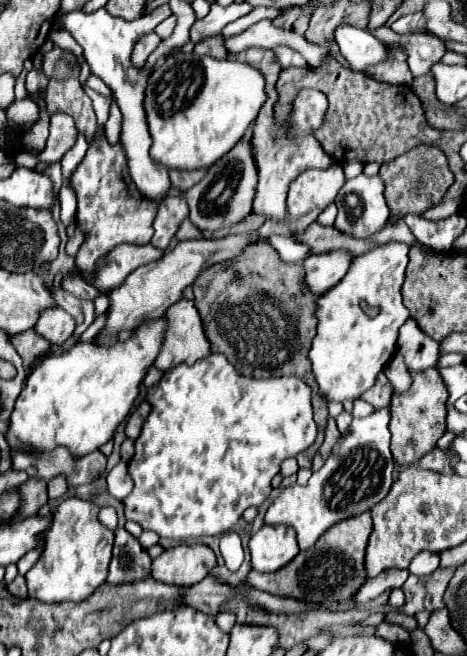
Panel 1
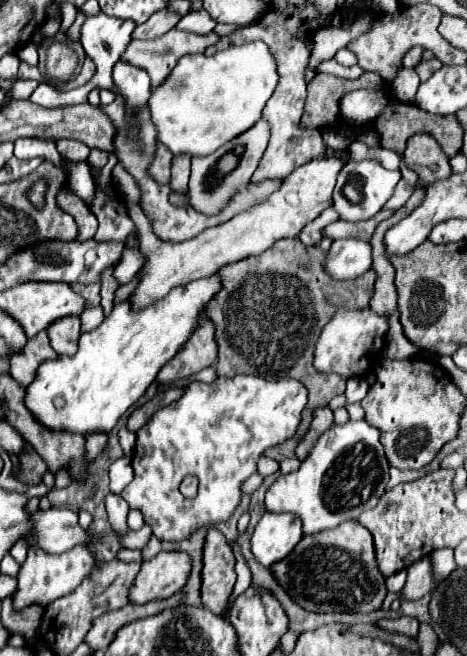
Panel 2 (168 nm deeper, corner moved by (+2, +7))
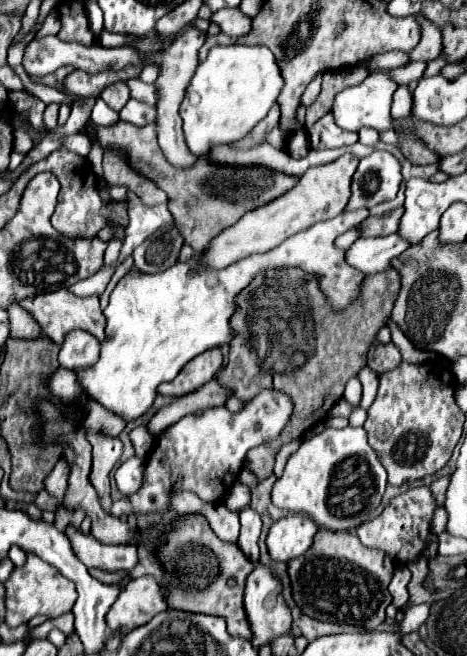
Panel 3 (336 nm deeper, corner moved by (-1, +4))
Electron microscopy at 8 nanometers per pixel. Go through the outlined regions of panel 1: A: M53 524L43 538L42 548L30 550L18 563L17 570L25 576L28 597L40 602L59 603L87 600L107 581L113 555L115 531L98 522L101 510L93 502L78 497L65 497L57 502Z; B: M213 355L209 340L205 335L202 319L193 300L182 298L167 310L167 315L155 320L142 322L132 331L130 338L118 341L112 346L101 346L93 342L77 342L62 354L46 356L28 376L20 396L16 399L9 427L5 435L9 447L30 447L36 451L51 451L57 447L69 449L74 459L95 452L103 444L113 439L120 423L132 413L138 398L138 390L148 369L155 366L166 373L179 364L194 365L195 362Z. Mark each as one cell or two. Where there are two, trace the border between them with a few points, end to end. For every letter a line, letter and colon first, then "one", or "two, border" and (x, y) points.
A: two, border (41, 548), (37, 560), (25, 575)
B: two, border (167, 315), (167, 329), (153, 365)

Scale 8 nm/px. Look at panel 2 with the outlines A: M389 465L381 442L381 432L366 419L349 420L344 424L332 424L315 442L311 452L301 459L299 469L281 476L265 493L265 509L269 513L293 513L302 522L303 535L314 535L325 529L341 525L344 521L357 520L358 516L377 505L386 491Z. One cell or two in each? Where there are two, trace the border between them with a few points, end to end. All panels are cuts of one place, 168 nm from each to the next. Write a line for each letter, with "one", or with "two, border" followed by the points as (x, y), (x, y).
A: one

